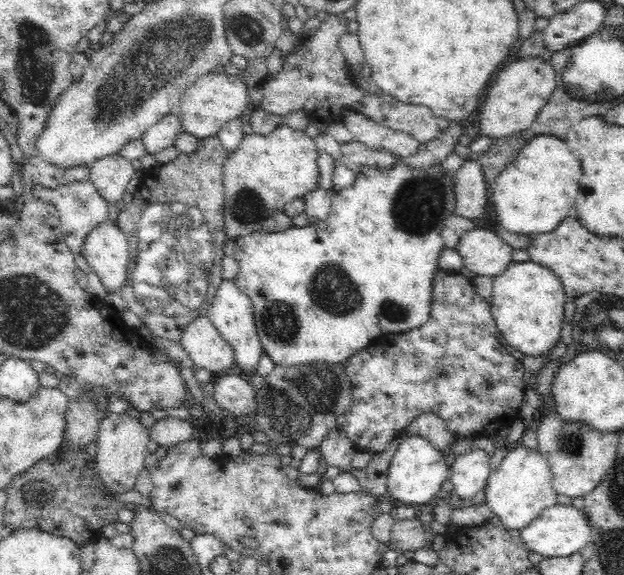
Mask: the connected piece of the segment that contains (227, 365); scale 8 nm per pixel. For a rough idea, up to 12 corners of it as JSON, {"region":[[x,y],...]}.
{"region":[[206,315],[180,343],[197,369],[236,371],[233,348]]}

